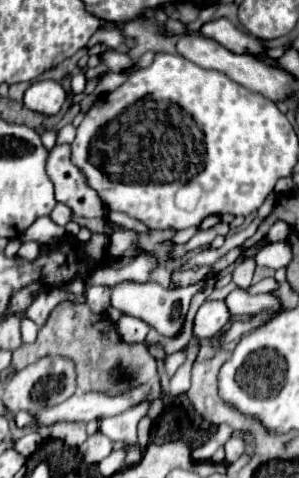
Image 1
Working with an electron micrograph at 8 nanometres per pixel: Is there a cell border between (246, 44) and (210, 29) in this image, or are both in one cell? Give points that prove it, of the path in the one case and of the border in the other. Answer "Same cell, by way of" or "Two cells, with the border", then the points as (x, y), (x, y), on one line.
Same cell, by way of (228, 33)

